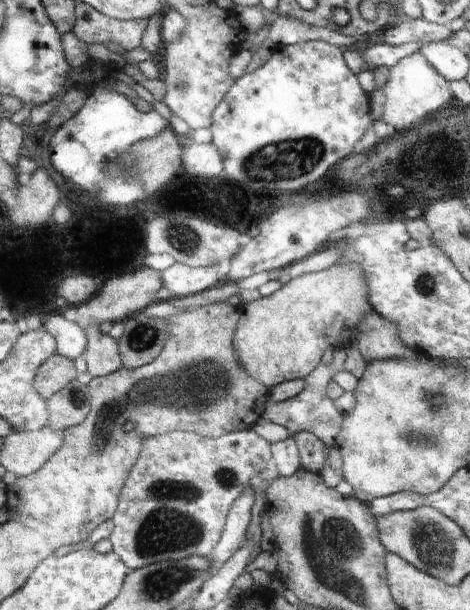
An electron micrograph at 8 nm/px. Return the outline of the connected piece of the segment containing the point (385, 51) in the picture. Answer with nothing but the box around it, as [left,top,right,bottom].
[360,43,422,68]

